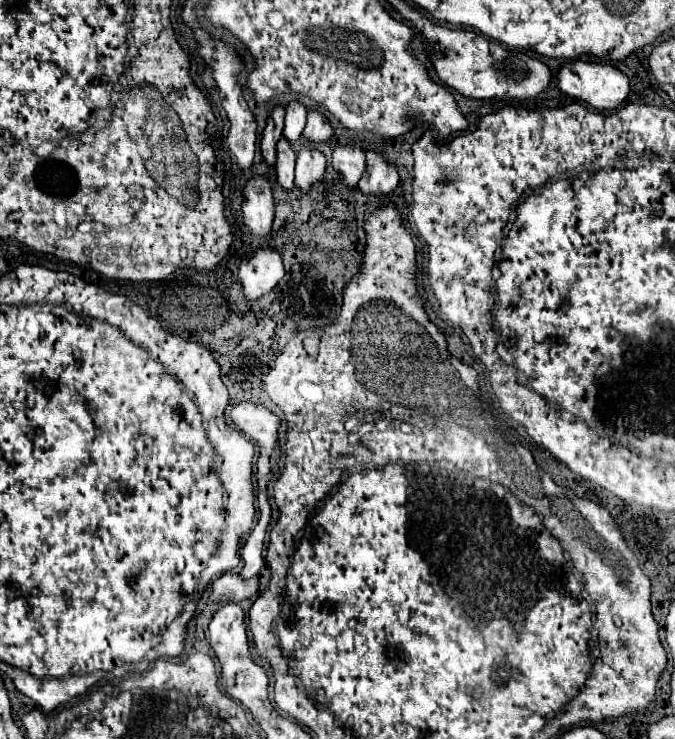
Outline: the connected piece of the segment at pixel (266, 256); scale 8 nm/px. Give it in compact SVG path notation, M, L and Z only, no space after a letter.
M267 246L255 250L251 256L243 258L239 266L239 280L243 284L243 292L247 300L255 300L271 288L285 276L283 264L281 264L281 254L277 248Z

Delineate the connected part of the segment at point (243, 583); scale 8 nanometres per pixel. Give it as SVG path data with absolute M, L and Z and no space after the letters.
M225 572L213 582L213 592L207 600L207 606L211 606L213 602L219 602L221 598L223 602L241 602L245 598L251 598L259 590L261 590L259 576L245 580L237 572Z

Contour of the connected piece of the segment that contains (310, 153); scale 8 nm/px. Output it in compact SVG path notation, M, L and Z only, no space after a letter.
M303 142L297 152L295 164L295 184L303 190L309 190L325 174L325 156L313 144Z

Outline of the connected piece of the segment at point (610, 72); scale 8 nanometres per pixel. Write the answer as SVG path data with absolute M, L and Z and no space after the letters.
M573 60L573 62L567 62L557 72L557 88L563 94L577 98L577 100L583 100L597 110L613 110L627 98L629 80L621 70L617 70L611 64L589 64L589 62L583 62L583 60Z

